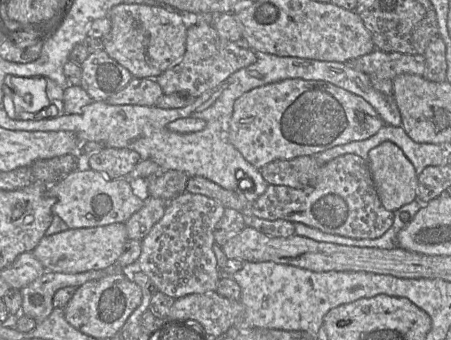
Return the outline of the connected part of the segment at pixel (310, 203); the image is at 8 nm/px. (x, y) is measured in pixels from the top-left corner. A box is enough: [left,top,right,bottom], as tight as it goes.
[251,154,394,239]

